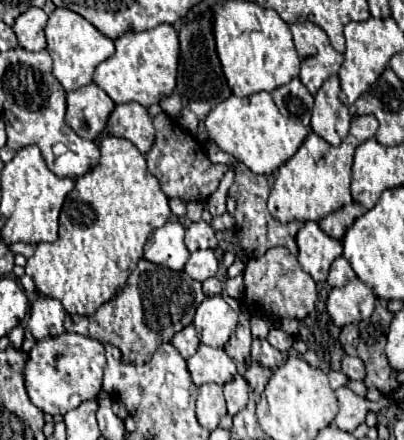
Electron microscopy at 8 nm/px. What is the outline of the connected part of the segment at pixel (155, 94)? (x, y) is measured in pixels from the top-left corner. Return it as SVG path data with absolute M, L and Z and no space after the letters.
M157 25L155 29L143 33L129 31L119 39L115 39L115 47L117 47L115 55L97 65L93 83L97 83L117 105L137 101L143 107L149 107L173 95L177 83L177 57L179 57L179 41L173 25Z

